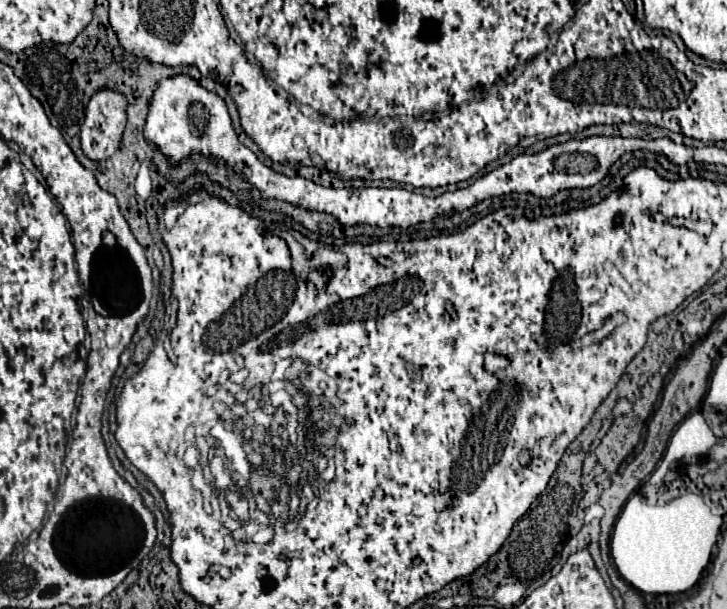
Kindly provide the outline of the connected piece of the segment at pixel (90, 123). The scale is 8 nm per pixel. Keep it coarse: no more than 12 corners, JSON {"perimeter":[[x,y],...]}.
{"perimeter":[[102,90],[88,104],[82,150],[110,158],[126,126],[126,98]]}

